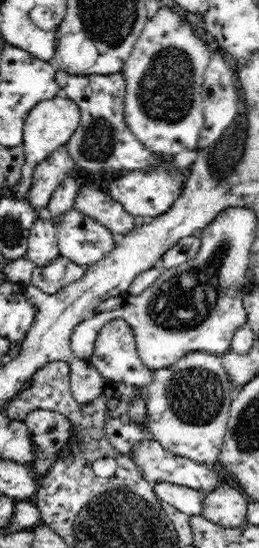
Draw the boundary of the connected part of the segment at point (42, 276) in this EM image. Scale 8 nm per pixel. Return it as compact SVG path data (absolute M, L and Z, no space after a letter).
M61 255L48 265L38 265L31 274L31 284L46 294L56 294L67 284L83 277L85 268Z

